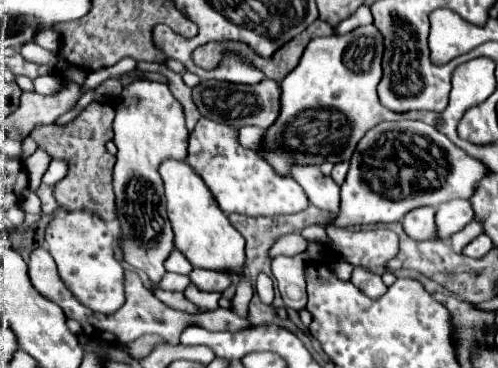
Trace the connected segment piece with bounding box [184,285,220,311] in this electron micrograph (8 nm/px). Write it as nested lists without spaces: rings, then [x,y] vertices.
[[[188,285],[184,295],[202,311],[210,311],[210,309],[218,309],[218,299],[220,299],[220,293],[204,293],[200,289],[196,289],[194,285]]]

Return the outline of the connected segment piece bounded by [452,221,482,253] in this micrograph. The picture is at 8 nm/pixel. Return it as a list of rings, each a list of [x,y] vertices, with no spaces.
[[[476,221],[468,223],[462,231],[458,231],[458,233],[452,237],[452,249],[454,249],[456,253],[462,253],[462,247],[468,245],[468,243],[478,235],[478,233],[482,233],[480,229],[482,229],[482,227],[476,225]]]

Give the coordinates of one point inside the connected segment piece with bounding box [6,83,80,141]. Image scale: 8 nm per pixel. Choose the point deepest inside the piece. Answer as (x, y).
(34, 109)

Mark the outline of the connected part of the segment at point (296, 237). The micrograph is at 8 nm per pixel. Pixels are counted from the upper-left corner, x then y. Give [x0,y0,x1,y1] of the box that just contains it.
[270,233,308,257]

